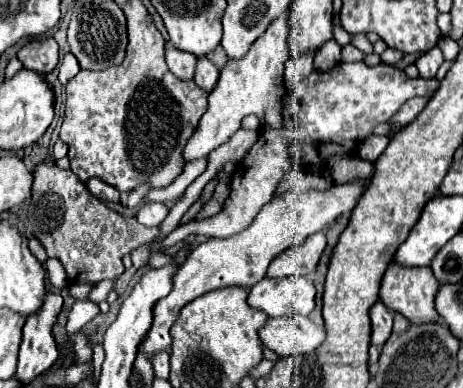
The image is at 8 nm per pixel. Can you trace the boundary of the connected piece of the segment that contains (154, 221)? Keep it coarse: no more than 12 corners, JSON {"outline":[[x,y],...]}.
{"outline":[[164,203],[140,207],[136,219],[146,227],[158,227],[168,207]]}

